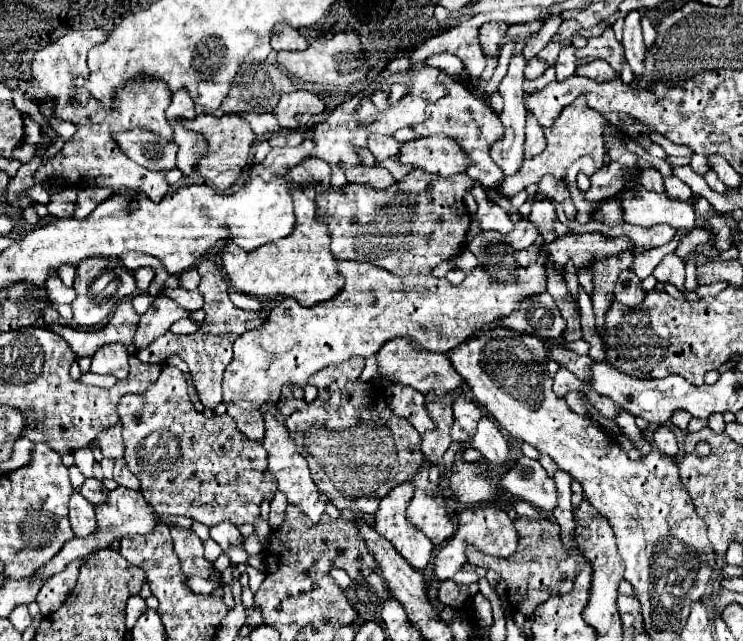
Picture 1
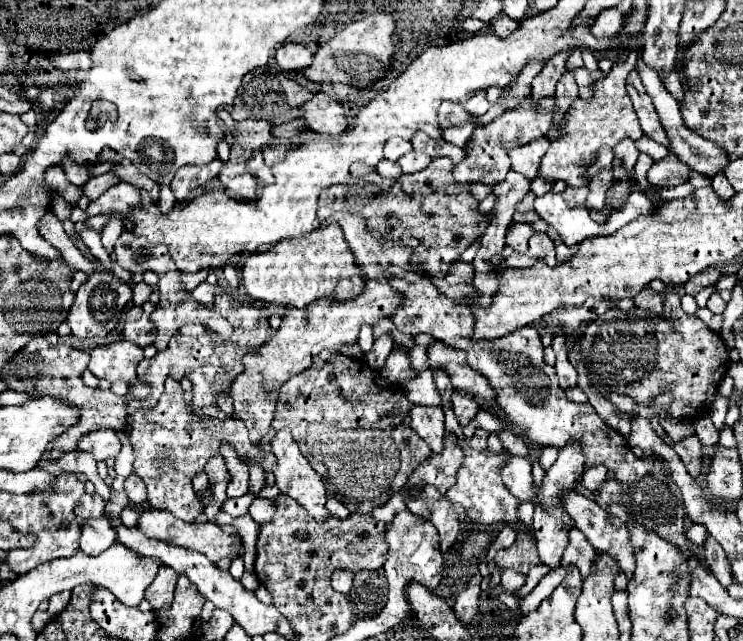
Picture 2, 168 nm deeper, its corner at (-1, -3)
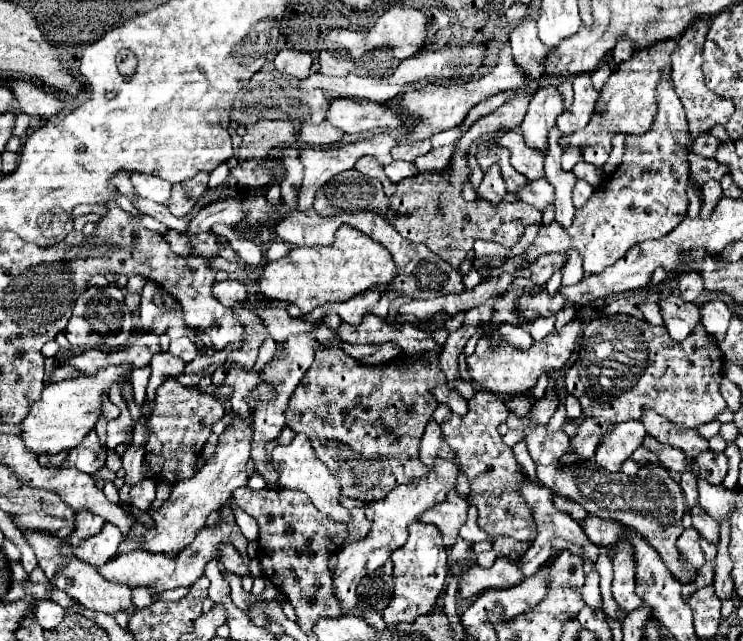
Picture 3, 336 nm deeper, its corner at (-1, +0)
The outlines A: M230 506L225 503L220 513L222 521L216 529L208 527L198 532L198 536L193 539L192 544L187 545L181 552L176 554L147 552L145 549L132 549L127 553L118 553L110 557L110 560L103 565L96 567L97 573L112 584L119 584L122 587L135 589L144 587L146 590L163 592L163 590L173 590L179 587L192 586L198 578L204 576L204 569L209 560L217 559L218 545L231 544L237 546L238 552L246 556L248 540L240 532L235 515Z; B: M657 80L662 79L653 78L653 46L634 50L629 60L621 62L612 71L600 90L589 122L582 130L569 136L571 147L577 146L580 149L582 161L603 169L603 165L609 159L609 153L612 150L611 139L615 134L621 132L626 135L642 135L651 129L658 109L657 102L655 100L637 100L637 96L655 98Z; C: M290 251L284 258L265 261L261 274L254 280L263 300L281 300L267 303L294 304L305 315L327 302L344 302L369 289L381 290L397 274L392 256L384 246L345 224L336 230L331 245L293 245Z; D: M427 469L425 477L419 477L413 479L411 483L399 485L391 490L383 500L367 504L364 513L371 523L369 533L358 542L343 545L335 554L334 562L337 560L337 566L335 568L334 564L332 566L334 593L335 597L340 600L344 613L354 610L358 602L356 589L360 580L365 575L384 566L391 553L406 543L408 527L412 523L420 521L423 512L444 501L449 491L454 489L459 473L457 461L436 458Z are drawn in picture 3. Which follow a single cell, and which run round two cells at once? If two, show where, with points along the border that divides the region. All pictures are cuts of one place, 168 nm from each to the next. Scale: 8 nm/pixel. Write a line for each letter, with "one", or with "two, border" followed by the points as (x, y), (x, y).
A: one
B: one
C: one
D: one

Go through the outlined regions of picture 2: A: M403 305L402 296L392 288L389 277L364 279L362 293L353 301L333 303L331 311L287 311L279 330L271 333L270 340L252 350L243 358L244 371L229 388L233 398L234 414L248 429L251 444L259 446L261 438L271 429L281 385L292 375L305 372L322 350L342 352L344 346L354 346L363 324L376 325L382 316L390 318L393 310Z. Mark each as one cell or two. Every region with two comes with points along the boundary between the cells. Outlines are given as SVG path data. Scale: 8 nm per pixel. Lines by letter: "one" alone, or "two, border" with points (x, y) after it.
A: one

